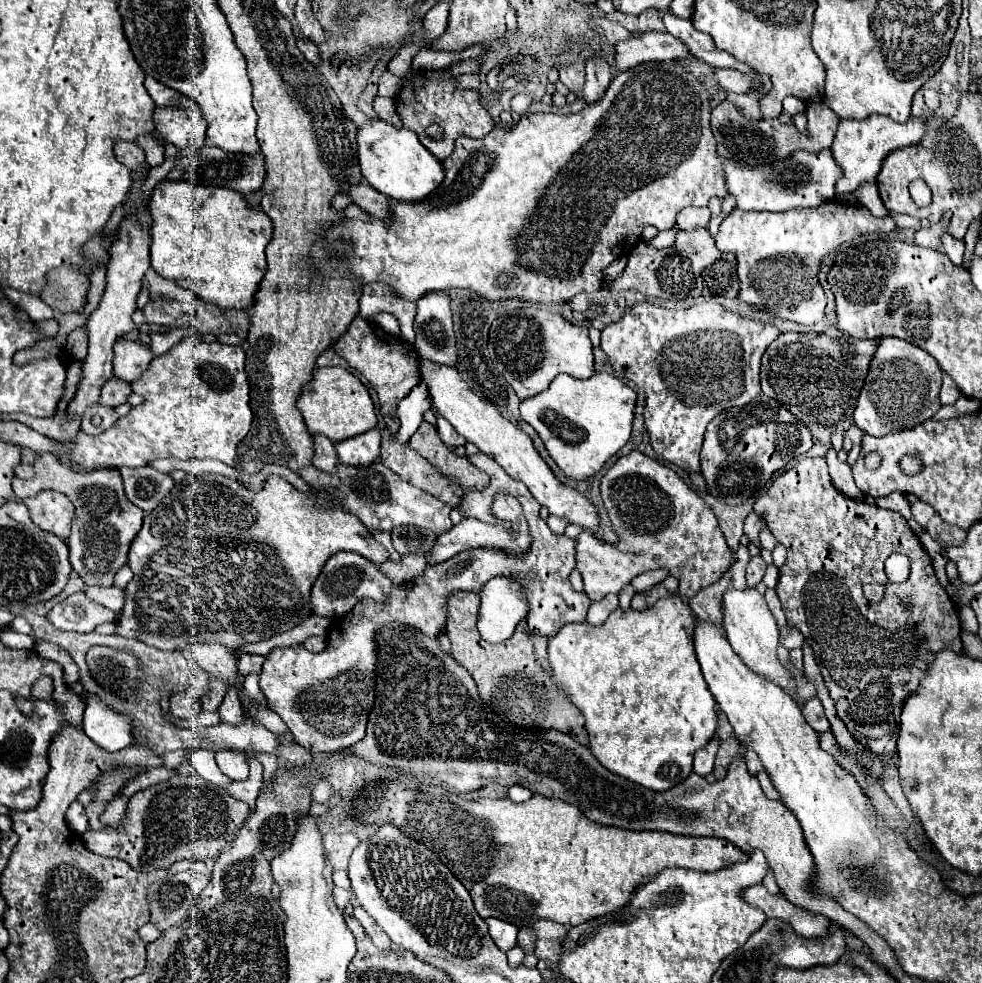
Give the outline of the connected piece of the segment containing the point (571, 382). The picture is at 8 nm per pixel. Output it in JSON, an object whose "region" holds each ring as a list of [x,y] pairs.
{"region":[[[596,373],[590,379],[558,375],[550,387],[520,403],[520,413],[540,435],[544,447],[556,465],[574,479],[584,479],[602,469],[630,439],[634,421],[636,393],[608,373]]]}

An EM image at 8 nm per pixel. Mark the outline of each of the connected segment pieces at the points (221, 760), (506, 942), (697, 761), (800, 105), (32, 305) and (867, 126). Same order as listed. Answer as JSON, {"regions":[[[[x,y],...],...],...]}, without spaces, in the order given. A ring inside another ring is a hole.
{"regions":[[[[232,751],[218,753],[216,755],[218,767],[232,781],[244,781],[244,779],[248,779],[248,759],[242,757],[242,753],[240,753],[240,757],[234,757],[234,755],[236,753],[232,753]]],[[[486,919],[486,923],[490,925],[490,937],[494,939],[494,943],[498,945],[500,951],[510,951],[512,947],[516,947],[516,937],[518,937],[518,927],[500,919]]],[[[710,739],[708,745],[704,745],[700,751],[696,751],[696,757],[694,757],[694,773],[698,773],[700,777],[706,777],[706,775],[712,773],[716,749],[718,749],[718,739]]],[[[788,97],[786,99],[786,103],[784,103],[784,113],[786,115],[796,115],[796,113],[800,113],[800,111],[804,111],[806,109],[806,103],[804,101],[800,101],[800,99],[796,99],[796,97]]],[[[3,287],[2,290],[6,297],[24,310],[32,320],[45,321],[54,319],[53,309],[46,305],[39,297],[10,287]]],[[[870,115],[868,119],[842,119],[838,123],[834,143],[830,147],[836,165],[842,169],[842,177],[836,181],[836,193],[854,193],[864,183],[874,183],[880,173],[880,165],[888,153],[898,147],[916,145],[924,137],[924,125],[920,119],[896,123],[884,115]]]]}

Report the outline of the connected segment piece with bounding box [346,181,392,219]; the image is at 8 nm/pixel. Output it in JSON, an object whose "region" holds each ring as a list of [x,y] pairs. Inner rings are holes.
{"region":[[[360,181],[358,185],[350,185],[348,193],[346,193],[352,203],[356,203],[362,211],[374,215],[374,217],[380,217],[380,219],[386,219],[388,217],[388,209],[390,209],[390,199],[382,193],[378,193],[376,189],[372,189],[366,181]]]}

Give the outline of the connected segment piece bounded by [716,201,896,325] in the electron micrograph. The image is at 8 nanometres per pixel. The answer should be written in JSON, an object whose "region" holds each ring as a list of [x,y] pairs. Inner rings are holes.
{"region":[[[832,201],[818,209],[792,209],[784,213],[758,213],[734,209],[720,225],[716,247],[734,253],[738,259],[740,293],[738,299],[758,311],[768,311],[774,317],[814,325],[824,317],[826,295],[816,279],[820,261],[844,241],[876,231],[894,231],[894,219],[874,219],[862,205],[846,205]]]}

